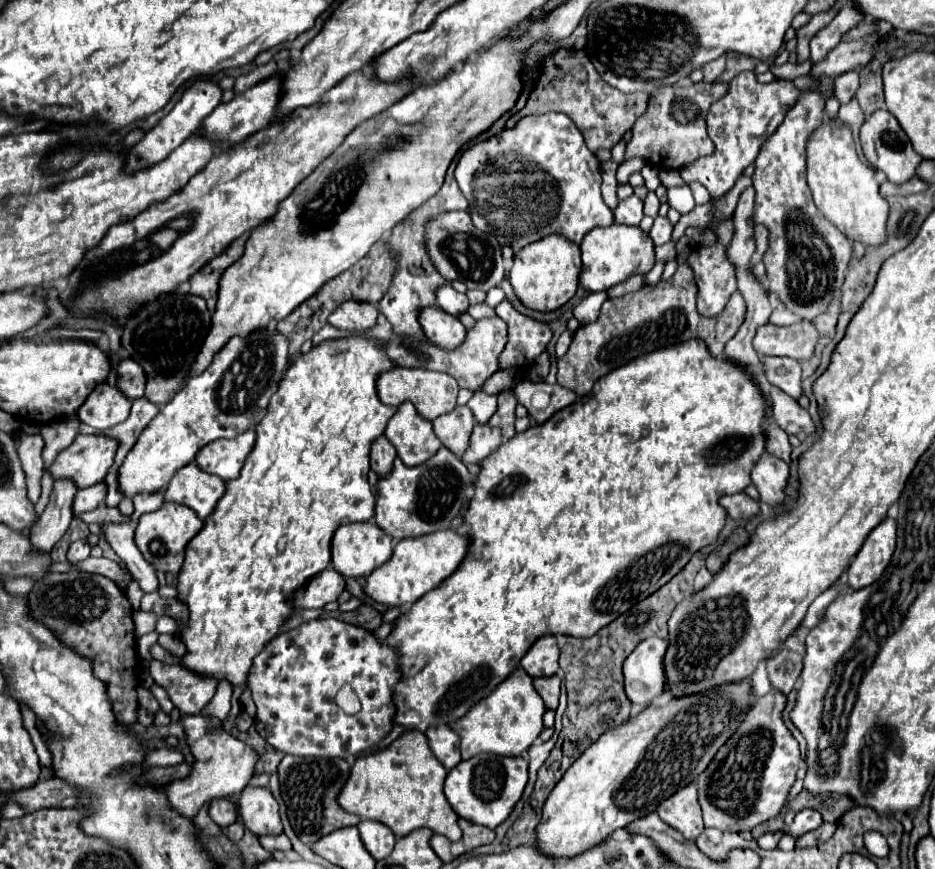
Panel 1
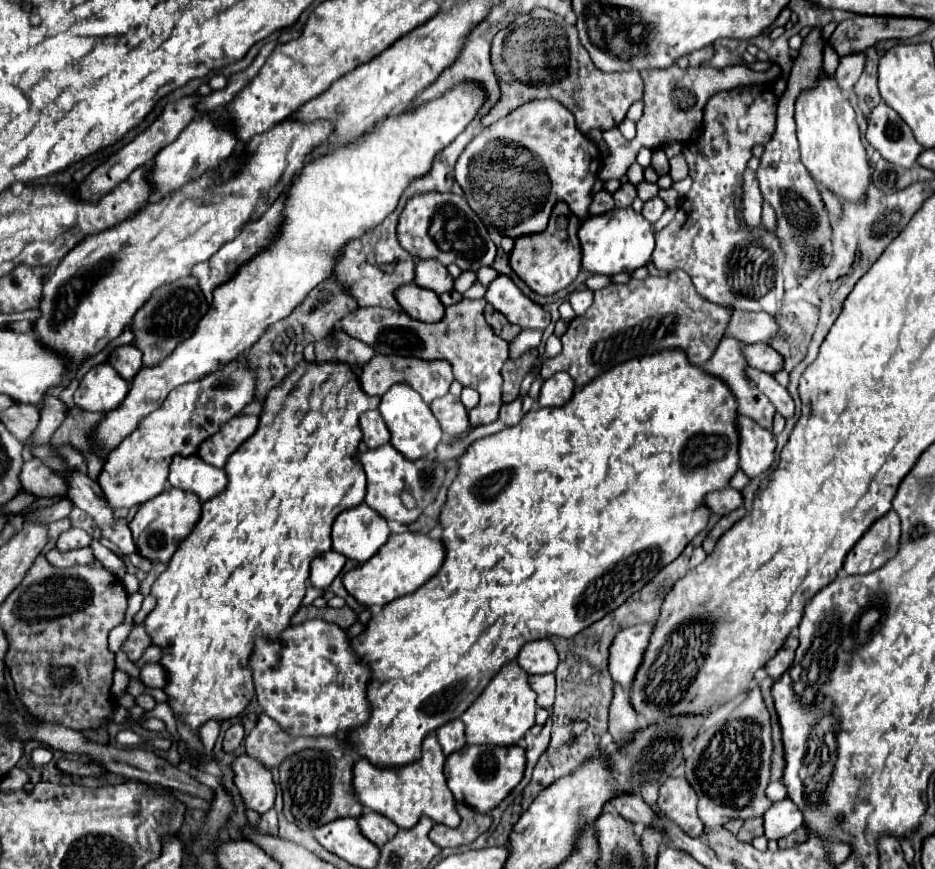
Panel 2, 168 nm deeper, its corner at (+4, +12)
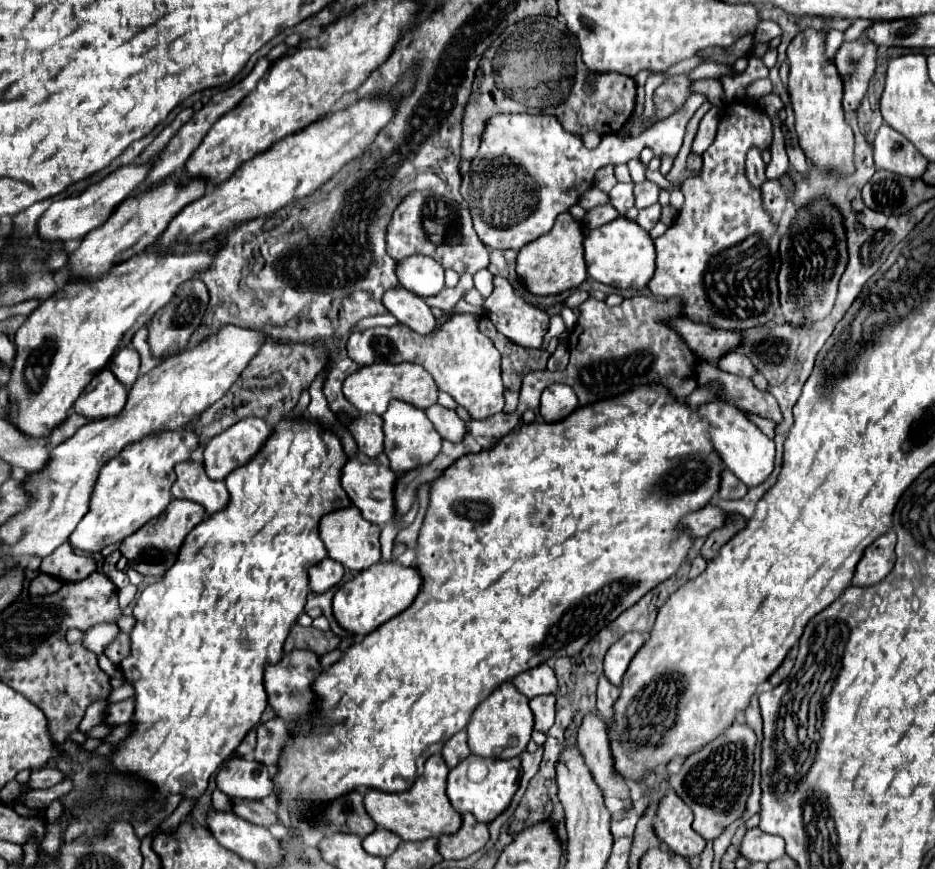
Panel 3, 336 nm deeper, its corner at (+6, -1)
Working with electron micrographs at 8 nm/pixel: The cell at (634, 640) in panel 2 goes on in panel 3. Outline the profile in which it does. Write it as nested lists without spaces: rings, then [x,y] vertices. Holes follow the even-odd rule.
[[[628,632],[628,634],[624,634],[622,640],[618,640],[614,646],[610,646],[610,650],[606,652],[606,658],[604,658],[604,676],[614,686],[622,684],[622,676],[628,670],[630,660],[642,648],[642,644],[644,644],[644,636],[642,634]]]

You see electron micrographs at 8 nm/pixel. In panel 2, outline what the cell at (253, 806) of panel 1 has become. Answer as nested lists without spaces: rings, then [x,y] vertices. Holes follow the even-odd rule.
[[[240,755],[232,763],[234,771],[234,785],[240,791],[244,803],[254,809],[256,813],[266,813],[274,807],[276,785],[272,781],[270,769],[260,765],[254,757]]]

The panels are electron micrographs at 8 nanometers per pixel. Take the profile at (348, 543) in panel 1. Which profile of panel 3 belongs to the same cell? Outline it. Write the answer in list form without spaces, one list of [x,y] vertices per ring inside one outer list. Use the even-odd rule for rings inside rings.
[[[348,506],[342,510],[328,512],[320,520],[320,540],[324,542],[328,556],[340,562],[344,568],[352,572],[362,572],[372,564],[380,562],[380,528],[372,522],[366,522],[356,506]]]

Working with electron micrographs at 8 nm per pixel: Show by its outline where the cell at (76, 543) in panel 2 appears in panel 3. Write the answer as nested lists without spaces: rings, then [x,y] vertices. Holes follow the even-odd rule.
[[[66,542],[42,560],[40,570],[46,574],[54,574],[56,578],[62,578],[64,582],[72,582],[92,574],[96,570],[96,560],[90,556],[76,554],[72,546]]]

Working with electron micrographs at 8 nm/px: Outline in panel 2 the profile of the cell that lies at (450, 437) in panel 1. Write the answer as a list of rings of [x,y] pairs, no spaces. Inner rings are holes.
[[[446,393],[446,397],[438,397],[436,401],[432,401],[430,409],[440,421],[440,427],[448,439],[468,429],[468,411],[464,409],[462,401],[452,393]]]

